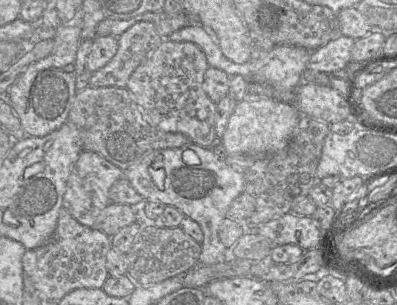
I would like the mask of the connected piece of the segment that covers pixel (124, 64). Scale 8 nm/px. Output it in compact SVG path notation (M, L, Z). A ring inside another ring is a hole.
M138 22L118 36L115 56L101 69L94 72L89 86L126 87L136 70L163 41L150 22Z

